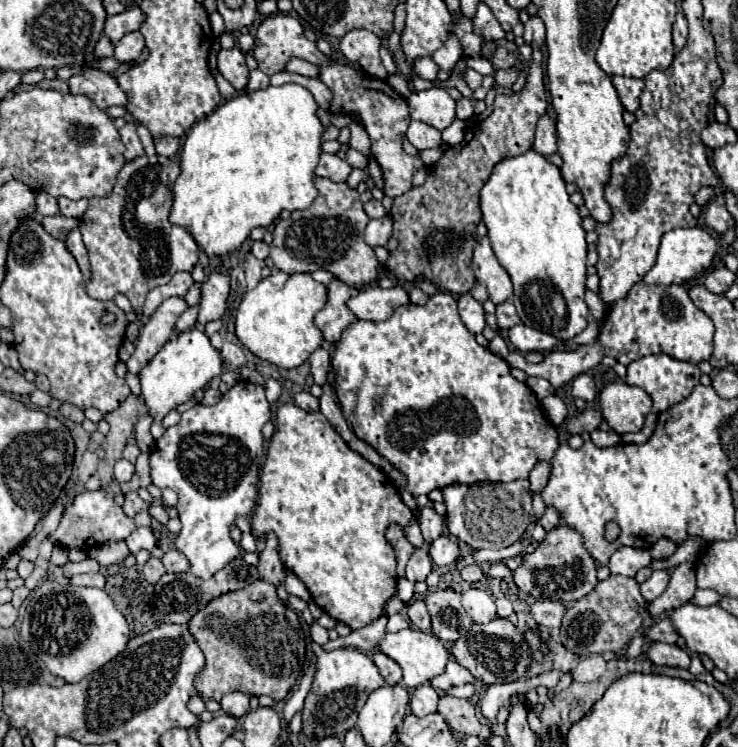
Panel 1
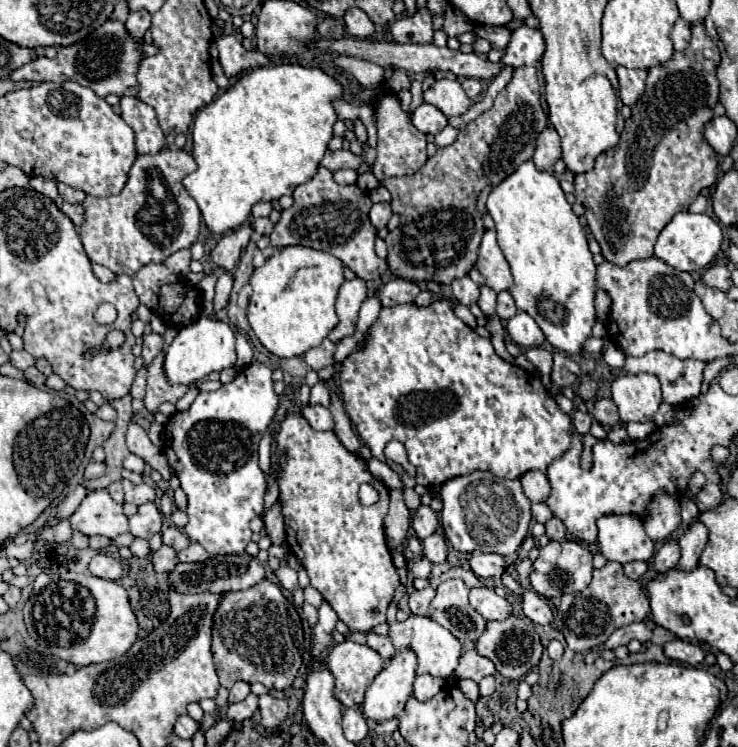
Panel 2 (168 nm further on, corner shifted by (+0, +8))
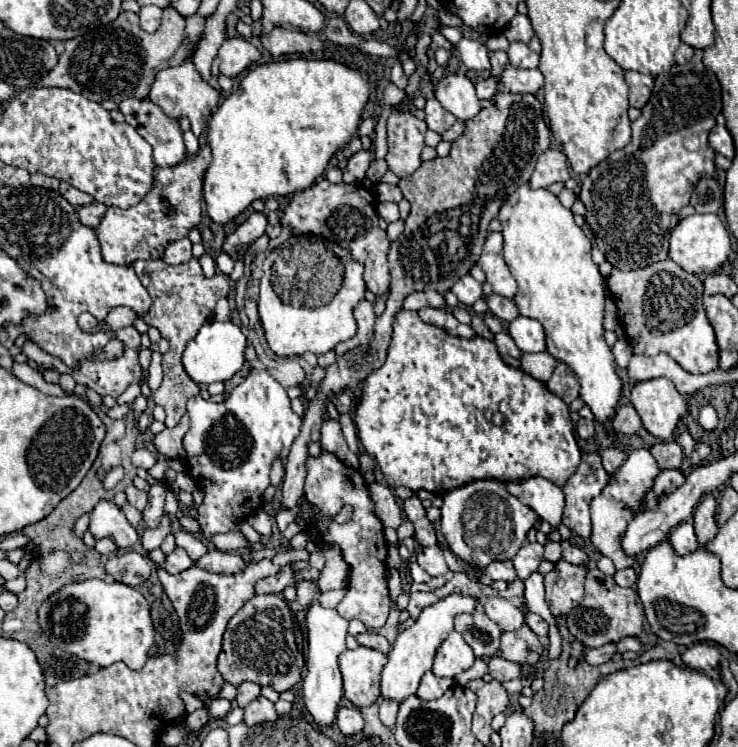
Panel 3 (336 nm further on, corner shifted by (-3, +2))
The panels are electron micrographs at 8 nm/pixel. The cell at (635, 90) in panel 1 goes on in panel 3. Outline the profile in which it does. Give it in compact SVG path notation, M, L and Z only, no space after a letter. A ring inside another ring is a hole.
M625 71L625 81L629 85L629 103L631 103L631 107L641 109L651 97L653 77L637 73L637 71Z

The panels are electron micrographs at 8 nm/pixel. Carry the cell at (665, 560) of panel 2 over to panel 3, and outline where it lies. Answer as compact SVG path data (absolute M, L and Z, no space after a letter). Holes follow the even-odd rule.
M691 521L679 523L679 525L669 533L669 539L671 539L671 543L673 543L675 553L679 553L679 555L687 555L687 553L699 549L697 535L695 535L695 529L693 529L693 523L691 523Z

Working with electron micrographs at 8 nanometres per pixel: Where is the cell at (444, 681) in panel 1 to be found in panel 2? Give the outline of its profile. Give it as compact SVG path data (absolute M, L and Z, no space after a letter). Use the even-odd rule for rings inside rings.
M464 651L460 657L458 667L454 669L454 677L458 679L472 679L472 681L480 681L486 675L494 675L494 663L482 655L478 655L476 651Z

